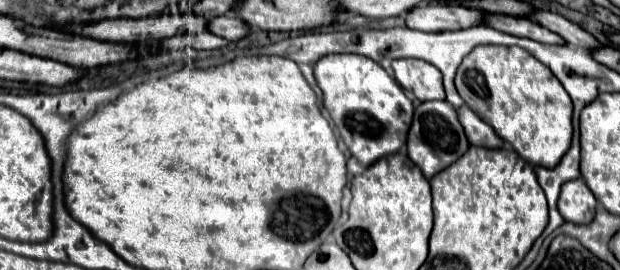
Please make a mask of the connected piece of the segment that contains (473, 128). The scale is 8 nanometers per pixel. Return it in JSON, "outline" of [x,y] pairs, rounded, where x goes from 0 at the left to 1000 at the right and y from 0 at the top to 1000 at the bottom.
{"outline":[[[753,389],[737,404],[737,419],[740,419],[740,448],[750,463],[750,493],[760,537],[789,544],[789,552],[805,552],[815,537],[815,522],[792,478],[792,463],[776,448]]]}

